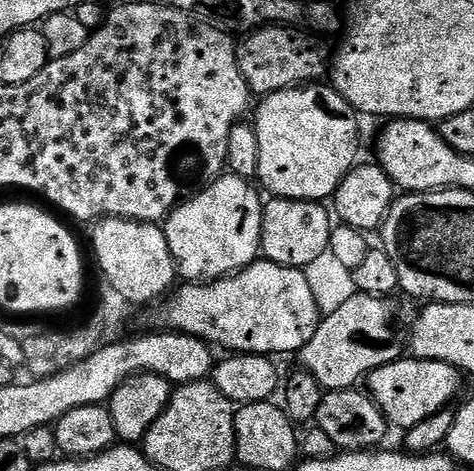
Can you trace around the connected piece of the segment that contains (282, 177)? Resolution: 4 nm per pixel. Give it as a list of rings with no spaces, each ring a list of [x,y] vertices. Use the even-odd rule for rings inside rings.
[[[300,85],[298,87],[290,87],[284,91],[278,91],[272,95],[262,96],[259,108],[256,106],[255,120],[253,120],[253,126],[257,137],[257,148],[260,154],[259,157],[259,172],[258,182],[263,182],[262,190],[270,193],[276,199],[309,199],[312,201],[327,201],[335,194],[335,190],[341,185],[341,181],[350,173],[352,167],[356,166],[357,158],[355,154],[359,151],[359,123],[357,118],[357,112],[355,108],[349,106],[349,104],[335,91],[334,87],[330,85]]]

